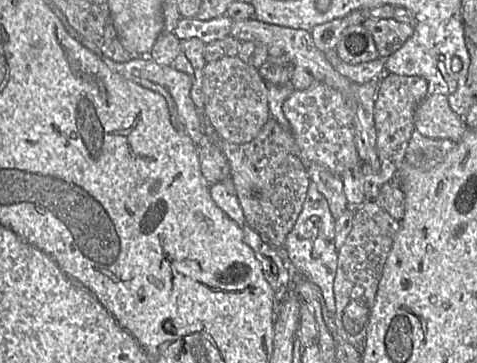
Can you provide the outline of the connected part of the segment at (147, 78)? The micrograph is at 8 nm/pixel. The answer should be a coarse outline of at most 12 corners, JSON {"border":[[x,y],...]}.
{"border":[[148,55],[103,59],[114,72],[167,101],[172,121],[197,146],[207,137],[192,81]]}

